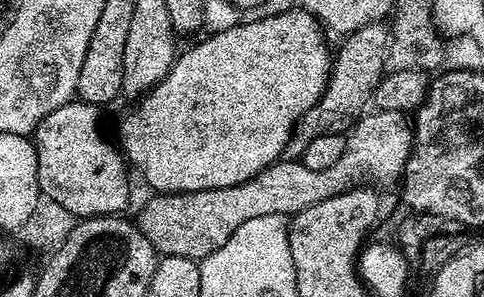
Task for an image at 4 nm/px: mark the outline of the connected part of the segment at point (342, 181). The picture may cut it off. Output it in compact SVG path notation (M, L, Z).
M373 110L362 115L348 131L345 150L329 170L311 170L301 160L283 158L272 162L257 176L251 177L248 182L229 188L203 189L201 192L187 194L158 193L152 195L153 198L144 206L140 218L137 218L137 225L153 244L158 255L185 256L187 259L199 262L215 252L217 248L221 248L221 245L229 240L229 236L248 220L267 215L281 215L287 218L331 196L340 195L347 189L356 189L364 184L377 186L377 183L391 184L394 181L396 183L402 177L413 149L414 127L405 114L392 110Z

